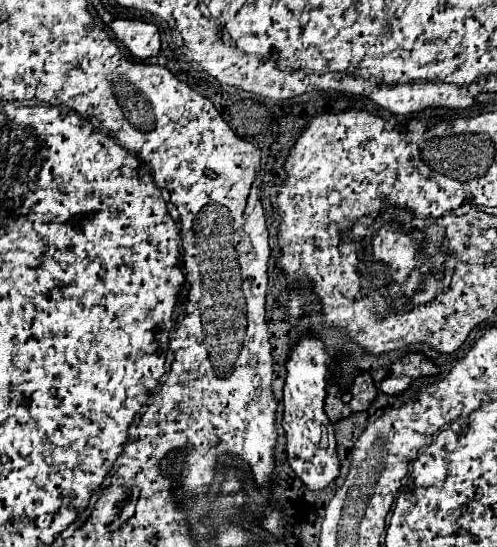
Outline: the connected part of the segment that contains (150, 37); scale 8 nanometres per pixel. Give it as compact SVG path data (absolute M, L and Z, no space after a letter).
M113 19L109 27L135 59L155 57L161 49L159 29L153 23L145 23L137 19Z

